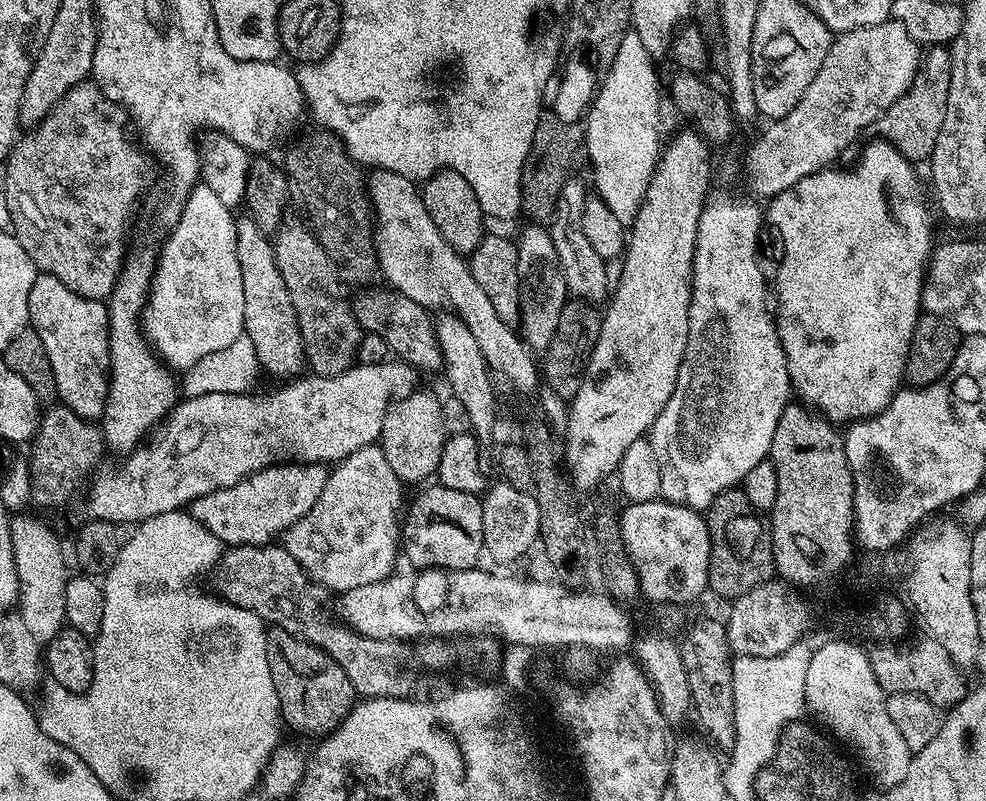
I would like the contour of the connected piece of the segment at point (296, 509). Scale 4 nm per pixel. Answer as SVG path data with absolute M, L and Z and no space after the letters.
M284 462L284 465L278 465L268 465L261 471L253 472L242 482L235 483L232 487L226 487L196 499L190 505L190 514L229 547L273 543L277 536L283 535L290 525L300 520L313 508L322 490L325 489L329 473L329 469L323 464Z

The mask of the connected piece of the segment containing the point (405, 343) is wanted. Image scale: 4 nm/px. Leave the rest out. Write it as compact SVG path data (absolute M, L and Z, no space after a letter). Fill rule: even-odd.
M391 286L383 287L361 291L364 293L356 301L354 299L351 301L350 307L352 313L356 315L356 323L364 332L373 332L382 337L388 352L395 354L403 363L411 364L421 373L439 373L443 369L444 359L436 341L433 317L428 317L431 316L429 309L414 302L414 298L406 298L406 294L396 291ZM372 290L373 292L368 292Z

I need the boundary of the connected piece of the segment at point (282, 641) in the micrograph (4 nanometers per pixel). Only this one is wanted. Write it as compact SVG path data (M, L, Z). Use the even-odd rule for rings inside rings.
M275 626L268 628L266 638L266 658L270 662L270 678L274 678L274 690L278 690L278 702L280 714L285 725L288 724L296 732L305 732L315 738L327 737L329 732L340 727L340 723L348 717L348 711L357 703L358 697L350 678L346 676L346 670L336 664L330 654L323 651L310 641L300 636L290 634L284 628Z

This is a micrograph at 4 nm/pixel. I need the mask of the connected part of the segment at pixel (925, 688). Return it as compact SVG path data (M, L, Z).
M923 638L917 644L900 644L904 642L884 642L877 648L870 648L868 657L870 666L887 695L894 693L918 693L941 710L947 710L966 695L964 680L960 677L961 669L931 638Z

